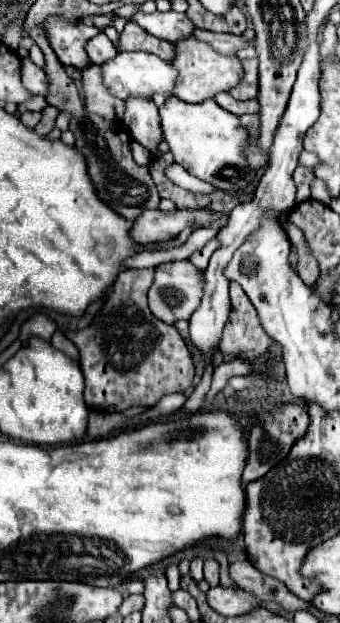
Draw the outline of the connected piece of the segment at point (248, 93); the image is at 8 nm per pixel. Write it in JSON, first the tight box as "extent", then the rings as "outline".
{"extent":[230,59,258,101],"outline":[[[246,59],[246,61],[242,61],[242,65],[246,69],[246,77],[230,93],[242,101],[256,99],[258,97],[258,59]]]}

